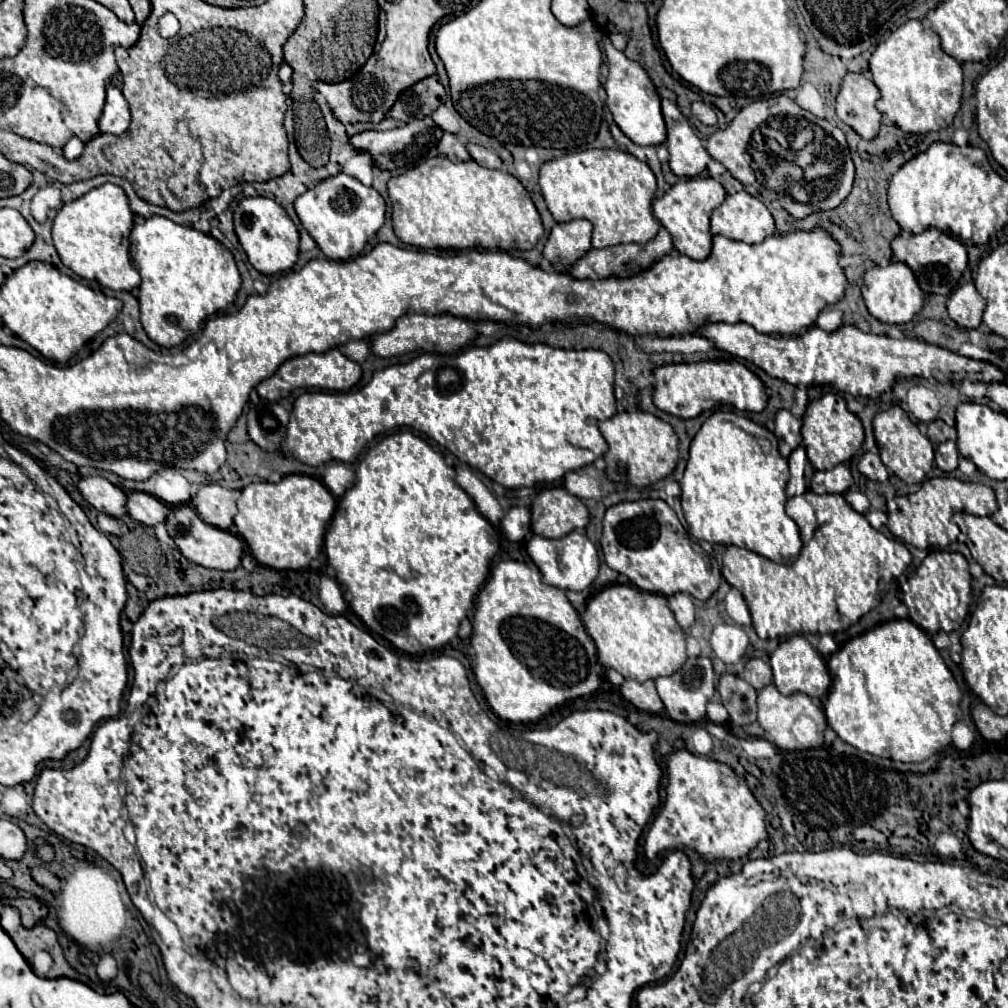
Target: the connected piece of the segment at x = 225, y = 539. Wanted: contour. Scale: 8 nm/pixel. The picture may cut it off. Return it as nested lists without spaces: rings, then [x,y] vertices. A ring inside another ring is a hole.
[[[190,506],[172,508],[170,514],[166,516],[166,530],[168,530],[170,538],[176,542],[178,552],[194,564],[200,564],[204,568],[214,568],[214,570],[236,570],[240,564],[242,542],[236,536],[232,536],[230,532],[202,522],[200,516],[196,514],[196,510]]]

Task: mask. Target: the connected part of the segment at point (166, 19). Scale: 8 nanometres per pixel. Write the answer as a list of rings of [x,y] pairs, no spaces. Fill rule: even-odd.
[[[164,14],[162,20],[160,20],[160,34],[164,38],[172,38],[178,34],[178,20],[172,16],[172,14]]]

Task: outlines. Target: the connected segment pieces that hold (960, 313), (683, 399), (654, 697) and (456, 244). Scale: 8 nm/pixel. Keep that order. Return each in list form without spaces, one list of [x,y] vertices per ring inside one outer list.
[[[964,282],[946,302],[950,318],[962,328],[978,328],[982,324],[982,312],[986,308],[984,298],[978,294],[972,282]]]
[[[704,360],[694,364],[664,364],[654,372],[654,404],[678,418],[696,418],[700,412],[732,406],[740,412],[762,412],[768,396],[762,380],[736,360]]]
[[[624,680],[624,684],[620,686],[620,694],[628,702],[632,702],[638,710],[644,710],[650,714],[662,714],[664,712],[664,704],[656,692],[654,680],[646,680],[646,682]]]
[[[444,156],[430,158],[408,172],[388,180],[388,198],[392,202],[392,226],[396,236],[404,244],[412,244],[416,248],[480,248],[480,250],[532,250],[542,236],[542,220],[532,204],[528,192],[508,172],[488,170],[478,166],[474,160],[468,162],[450,162]]]

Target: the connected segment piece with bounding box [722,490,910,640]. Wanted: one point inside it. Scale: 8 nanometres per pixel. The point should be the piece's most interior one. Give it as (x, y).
(834, 582)

